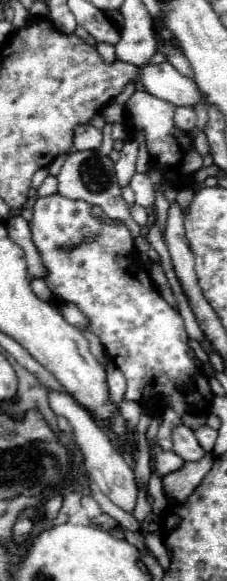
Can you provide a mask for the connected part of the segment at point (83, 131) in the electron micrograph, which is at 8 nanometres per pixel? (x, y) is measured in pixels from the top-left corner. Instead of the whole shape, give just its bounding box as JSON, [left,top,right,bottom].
[73,125,101,149]

